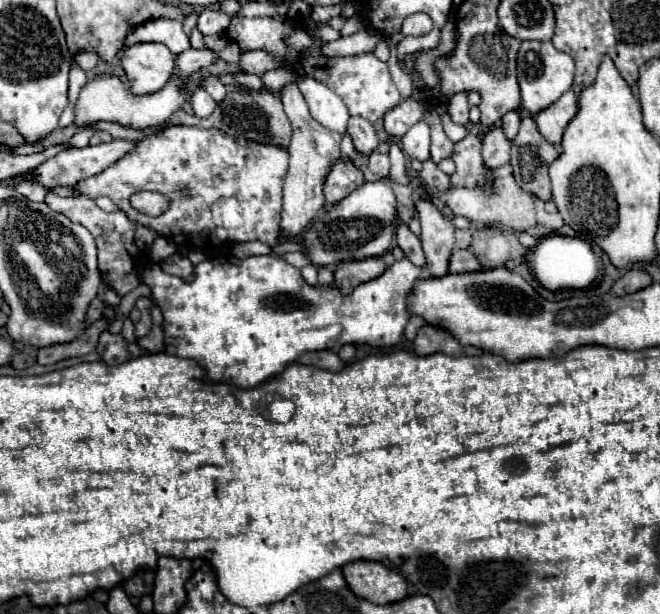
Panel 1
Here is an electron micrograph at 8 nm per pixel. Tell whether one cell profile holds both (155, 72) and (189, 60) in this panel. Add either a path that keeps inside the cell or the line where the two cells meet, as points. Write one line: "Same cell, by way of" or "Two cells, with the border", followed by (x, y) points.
Two cells, with the border (128, 82), (132, 91), (138, 95), (159, 91), (162, 87), (166, 86), (166, 83), (173, 75), (176, 56)

